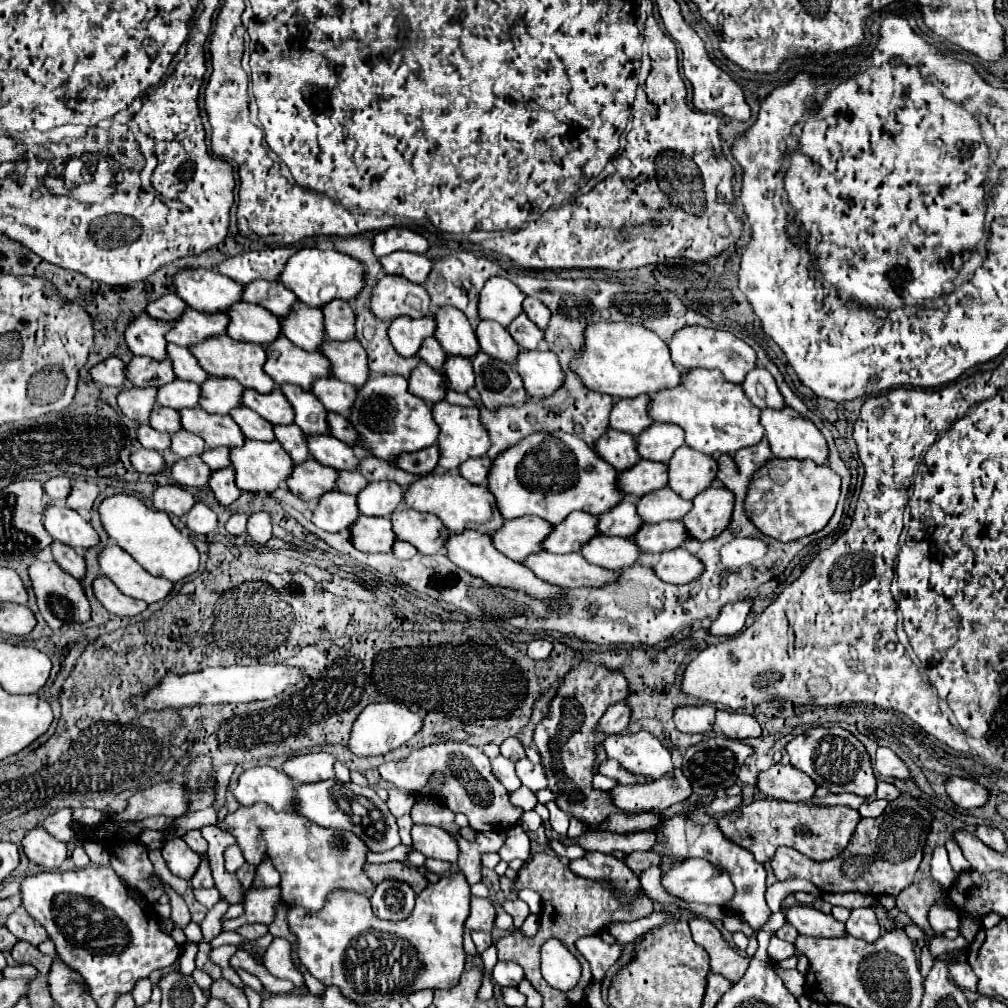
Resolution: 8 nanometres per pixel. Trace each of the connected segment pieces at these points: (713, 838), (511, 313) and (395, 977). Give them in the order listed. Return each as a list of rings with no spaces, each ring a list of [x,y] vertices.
[[[702,802],[694,804],[690,810],[682,810],[680,814],[668,816],[668,818],[660,818],[660,822],[650,828],[656,834],[656,844],[652,848],[652,852],[658,852],[662,862],[666,858],[670,858],[674,864],[688,860],[688,858],[704,858],[710,864],[722,868],[728,872],[728,876],[732,878],[732,884],[736,888],[734,898],[730,898],[724,908],[736,912],[744,922],[748,922],[754,930],[758,930],[768,916],[772,914],[766,900],[764,900],[764,892],[766,892],[766,870],[762,864],[758,864],[752,858],[750,850],[744,850],[742,846],[736,846],[730,842],[730,838],[724,838],[722,830],[716,826],[716,818],[706,810],[706,806]]]
[[[494,276],[490,278],[482,292],[478,302],[478,316],[480,320],[494,320],[502,326],[510,326],[510,322],[522,314],[522,302],[524,294],[518,290],[516,284],[512,284],[506,278]]]
[[[446,874],[440,882],[430,884],[416,896],[416,906],[412,916],[392,922],[380,920],[372,914],[370,900],[352,890],[332,890],[328,902],[318,912],[308,912],[304,908],[288,910],[288,926],[296,936],[296,954],[308,972],[318,978],[324,986],[340,986],[352,1002],[364,1004],[384,1004],[392,998],[406,998],[422,988],[452,988],[465,969],[466,953],[460,936],[464,934],[464,922],[470,910],[470,886],[464,874]]]

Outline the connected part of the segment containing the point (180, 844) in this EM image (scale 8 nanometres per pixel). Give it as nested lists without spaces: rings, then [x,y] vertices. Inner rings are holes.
[[[182,838],[166,840],[164,848],[162,848],[162,856],[164,856],[168,868],[172,870],[172,874],[176,874],[178,878],[184,878],[184,880],[190,880],[192,874],[196,874],[196,870],[200,866],[200,856],[196,852],[192,852],[190,846]]]

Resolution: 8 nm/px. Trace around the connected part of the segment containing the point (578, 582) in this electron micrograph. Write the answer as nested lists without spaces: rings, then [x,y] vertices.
[[[534,554],[524,560],[538,578],[560,588],[600,588],[620,580],[620,572],[592,566],[582,554]]]

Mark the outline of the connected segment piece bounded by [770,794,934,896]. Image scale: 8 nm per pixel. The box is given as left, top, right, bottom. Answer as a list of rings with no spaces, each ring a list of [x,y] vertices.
[[[902,794],[888,804],[888,810],[880,818],[862,818],[856,832],[850,838],[848,848],[834,858],[834,862],[814,862],[794,848],[780,848],[770,866],[778,880],[806,878],[820,892],[862,892],[862,894],[894,894],[912,884],[918,864],[922,862],[922,850],[932,826],[932,812],[928,812],[916,798]]]

